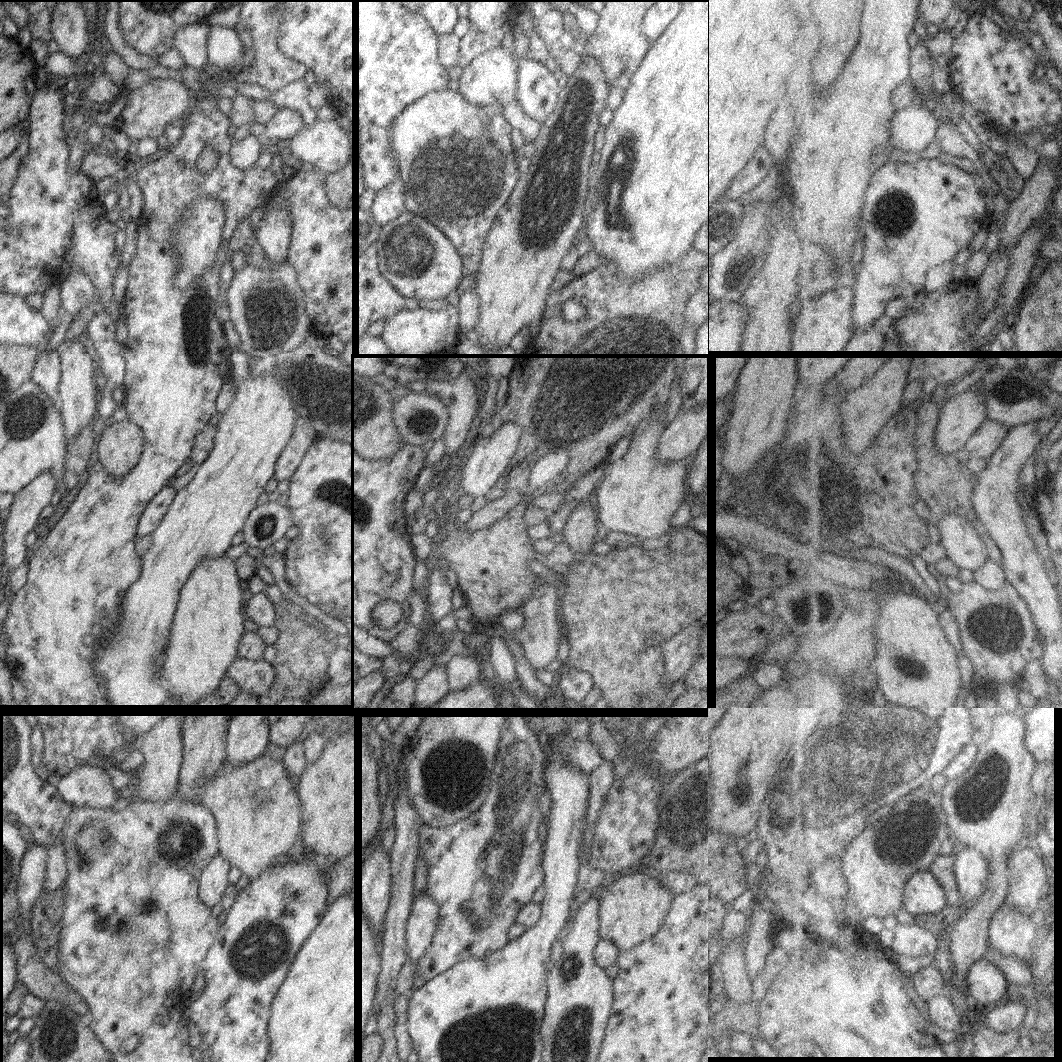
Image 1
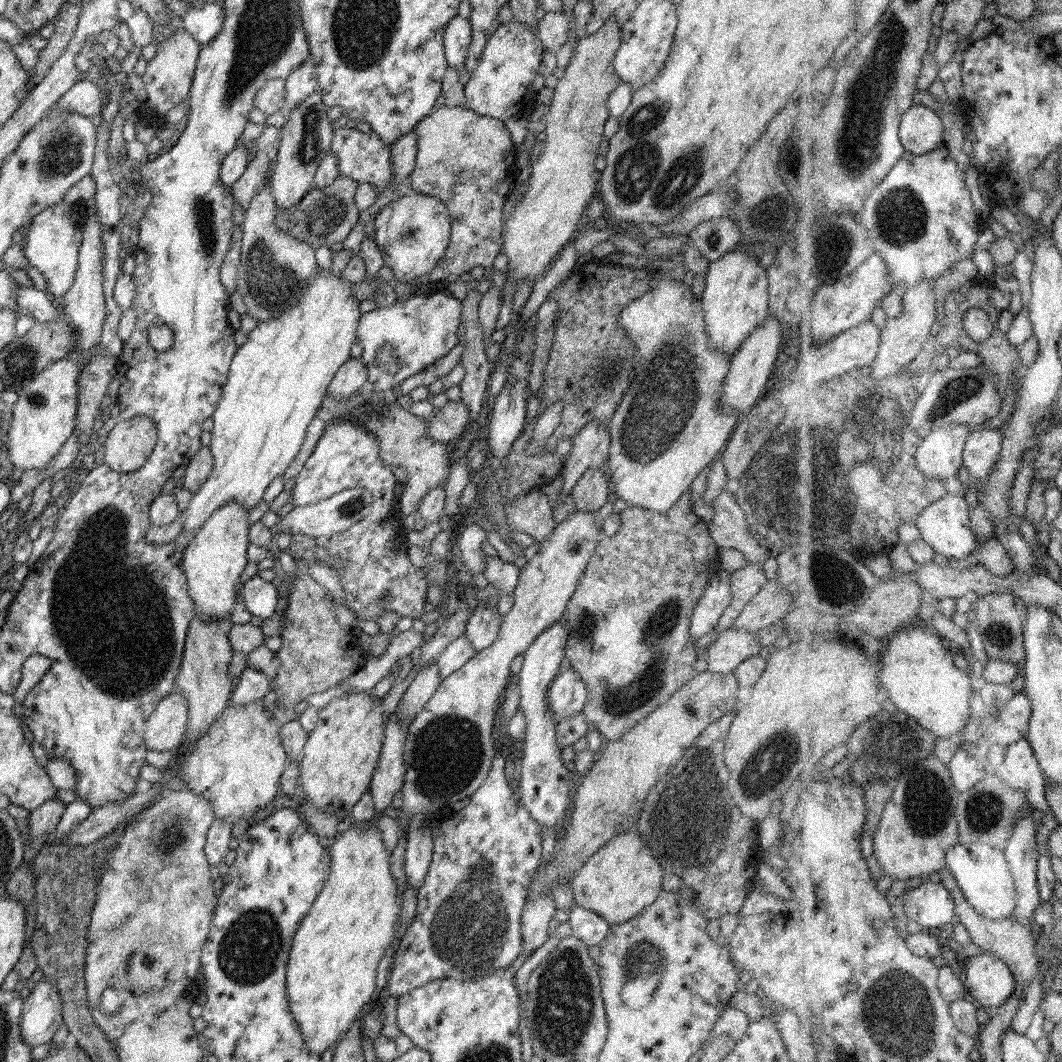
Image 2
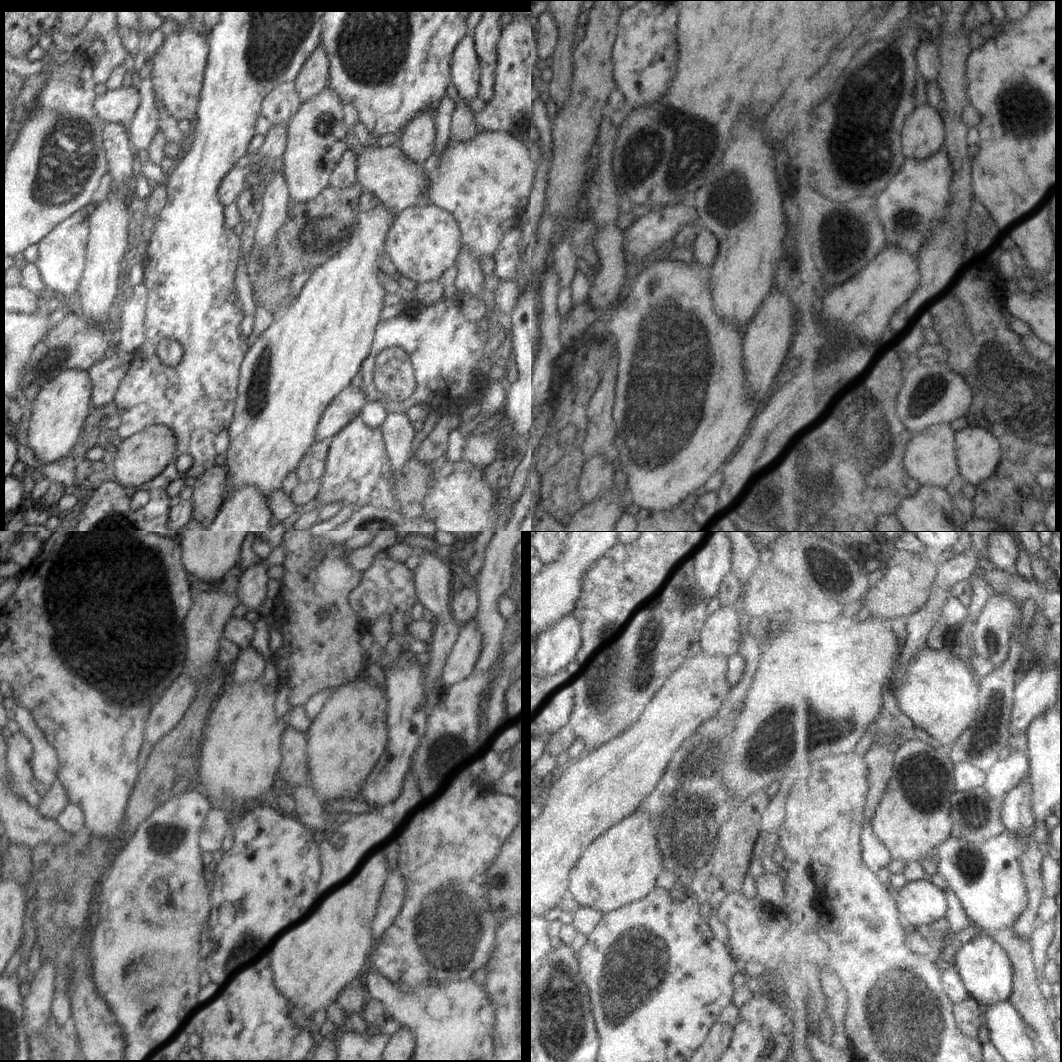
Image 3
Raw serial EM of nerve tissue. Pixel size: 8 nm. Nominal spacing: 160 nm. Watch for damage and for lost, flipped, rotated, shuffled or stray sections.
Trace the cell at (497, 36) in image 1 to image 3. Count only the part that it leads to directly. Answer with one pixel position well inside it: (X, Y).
(487, 33)

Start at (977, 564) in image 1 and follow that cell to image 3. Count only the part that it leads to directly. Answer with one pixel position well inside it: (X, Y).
(929, 518)

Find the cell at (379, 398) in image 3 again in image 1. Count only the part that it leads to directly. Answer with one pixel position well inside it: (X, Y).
(418, 338)

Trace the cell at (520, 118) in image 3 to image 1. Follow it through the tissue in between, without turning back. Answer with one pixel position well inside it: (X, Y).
(491, 80)

